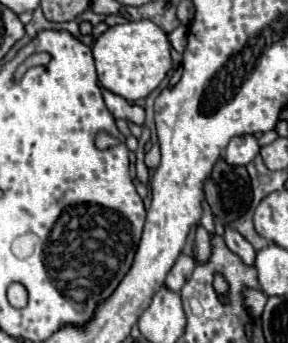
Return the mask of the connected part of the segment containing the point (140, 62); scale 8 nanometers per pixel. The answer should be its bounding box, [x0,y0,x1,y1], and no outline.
[92,19,174,103]

